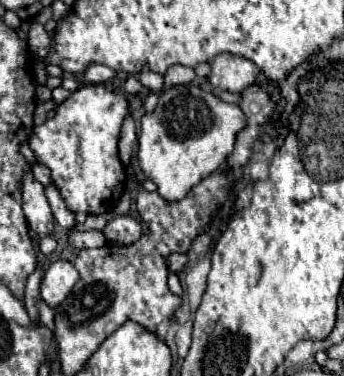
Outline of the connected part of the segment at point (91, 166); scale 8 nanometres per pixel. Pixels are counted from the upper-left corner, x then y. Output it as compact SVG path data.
M85 85L57 105L51 119L33 129L29 147L37 163L49 167L53 183L73 213L101 215L115 209L127 181L117 147L125 117L129 117L125 95L107 85Z

